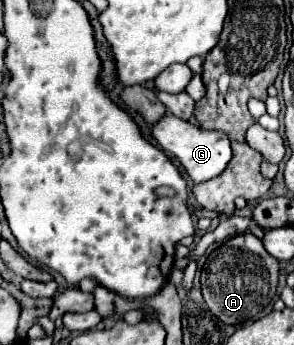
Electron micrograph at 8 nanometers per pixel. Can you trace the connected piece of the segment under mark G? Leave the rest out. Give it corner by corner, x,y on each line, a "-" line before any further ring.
166,113
152,127
152,137
160,145
162,151
166,151
174,159
178,159
178,163
184,167
186,175
194,183
202,183
202,181
208,181
208,179
220,175
226,169
226,165
228,165
228,161
232,157
230,141
228,141
228,137
222,131
206,131
206,129
200,129
200,127
192,125
190,121
184,121
180,117
172,115
172,113

